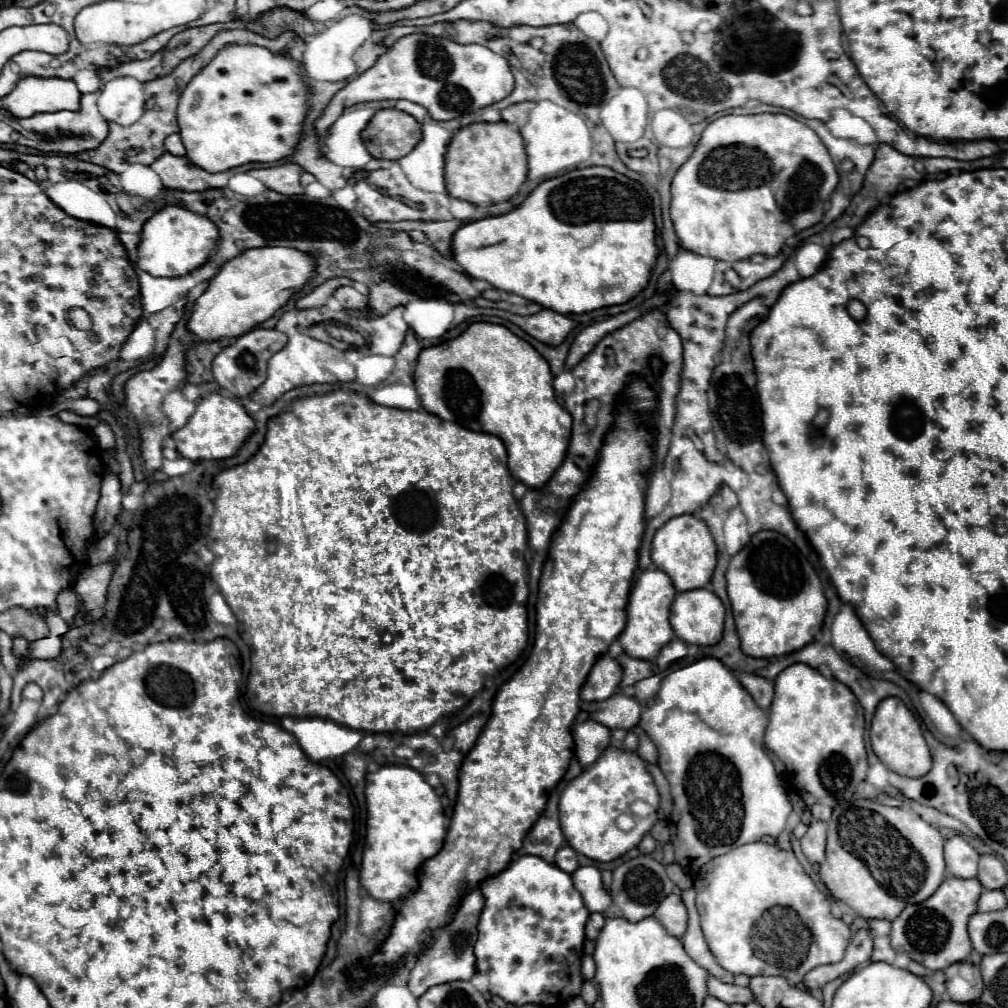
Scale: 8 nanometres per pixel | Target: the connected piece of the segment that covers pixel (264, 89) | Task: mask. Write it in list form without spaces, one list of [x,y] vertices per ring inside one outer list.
[[[257,45],[223,47],[217,57],[189,81],[179,99],[179,135],[189,161],[209,173],[219,173],[237,165],[273,163],[291,155],[299,141],[303,119],[309,111],[307,93],[309,89],[301,79],[301,67],[291,57],[273,55]]]

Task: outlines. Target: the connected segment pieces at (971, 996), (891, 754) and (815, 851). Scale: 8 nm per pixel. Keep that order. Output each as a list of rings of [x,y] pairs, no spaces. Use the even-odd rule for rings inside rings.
[[[969,961],[947,967],[945,977],[947,977],[947,993],[955,1003],[977,1001],[983,993],[981,971]]]
[[[887,697],[877,705],[877,711],[873,715],[873,723],[871,723],[871,731],[869,731],[869,739],[871,739],[871,747],[873,753],[877,755],[877,759],[889,767],[891,771],[903,775],[903,777],[923,777],[929,773],[931,769],[931,753],[929,747],[921,735],[921,727],[915,719],[915,715],[905,707],[905,703],[901,699],[895,697]]]
[[[813,821],[801,839],[801,849],[811,865],[825,861],[825,837],[827,837],[827,823]]]

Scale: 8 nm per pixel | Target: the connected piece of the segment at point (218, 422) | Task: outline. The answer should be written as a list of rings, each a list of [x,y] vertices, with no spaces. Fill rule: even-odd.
[[[211,393],[209,397],[201,399],[195,413],[191,415],[189,423],[175,431],[171,437],[177,445],[181,457],[203,461],[203,459],[227,459],[239,453],[243,443],[255,433],[255,421],[245,411],[243,403],[235,397],[227,397],[221,393]]]

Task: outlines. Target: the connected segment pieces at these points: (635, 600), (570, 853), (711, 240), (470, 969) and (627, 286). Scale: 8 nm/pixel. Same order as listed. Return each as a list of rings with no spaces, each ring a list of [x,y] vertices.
[[[653,567],[637,575],[627,603],[627,623],[623,633],[619,635],[619,643],[629,657],[655,661],[659,651],[673,639],[675,633],[669,625],[669,611],[675,595],[677,595],[677,589],[673,587],[669,575],[665,575],[663,571]]]
[[[561,847],[557,851],[557,857],[555,857],[555,865],[559,869],[563,869],[565,873],[573,873],[579,865],[577,865],[577,853],[571,849],[571,847]]]
[[[777,113],[725,115],[707,125],[695,153],[671,183],[671,219],[685,249],[719,261],[743,261],[751,255],[777,255],[783,243],[823,217],[823,203],[839,183],[837,167],[821,139],[799,119]]]
[[[477,887],[463,897],[463,901],[461,901],[455,917],[451,919],[451,923],[447,923],[445,927],[435,931],[431,947],[425,949],[425,953],[421,953],[415,969],[411,971],[407,987],[411,989],[413,995],[421,997],[433,985],[441,985],[441,983],[449,983],[449,981],[457,981],[457,979],[469,981],[475,975],[473,947],[477,941],[477,925],[479,925],[479,917],[481,917],[483,909],[485,909],[485,897],[483,897],[481,889]]]
[[[609,167],[575,169],[537,185],[535,191],[507,215],[485,217],[463,225],[453,237],[453,251],[455,261],[471,277],[557,313],[581,315],[601,307],[623,305],[649,285],[651,271],[659,257],[653,201],[641,183]]]

